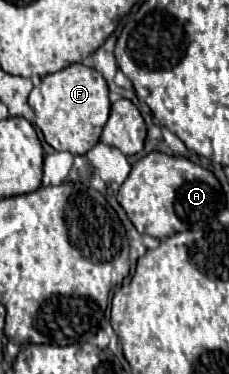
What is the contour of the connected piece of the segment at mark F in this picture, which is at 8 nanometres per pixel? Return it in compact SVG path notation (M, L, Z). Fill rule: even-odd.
M71 64L55 74L43 76L41 84L29 96L29 106L35 112L35 124L43 132L45 142L55 150L67 150L75 156L87 154L99 142L111 112L105 78L83 64Z

